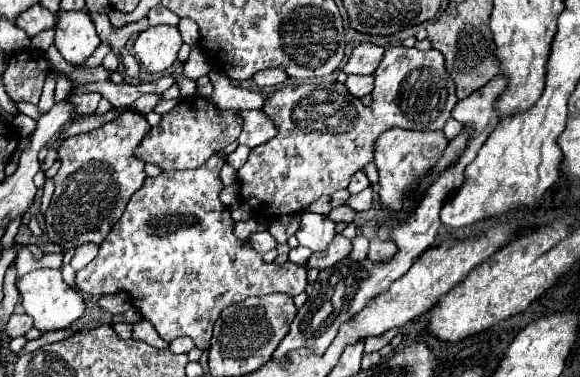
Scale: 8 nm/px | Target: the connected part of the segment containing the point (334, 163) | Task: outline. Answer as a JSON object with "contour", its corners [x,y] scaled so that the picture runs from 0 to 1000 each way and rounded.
{"contour":[[[695,122],[667,127],[653,180],[647,186],[647,233],[643,233],[640,281],[626,281],[621,263],[603,255],[600,244],[595,255],[593,247],[586,249],[588,223],[553,218],[553,223],[488,228],[471,249],[464,249],[464,265],[453,297],[474,324],[481,355],[460,382],[436,393],[426,435],[409,456],[409,472],[416,477],[412,483],[416,525],[436,552],[436,562],[447,578],[467,584],[488,568],[522,562],[547,525],[598,499],[605,467],[643,424],[647,382],[660,350],[667,350],[671,340],[695,340],[695,345],[719,345],[719,350],[764,345],[767,324],[778,313],[778,292],[788,276],[784,223],[778,202],[767,191],[760,138],[747,127],[733,138],[719,127],[695,127]]]}

